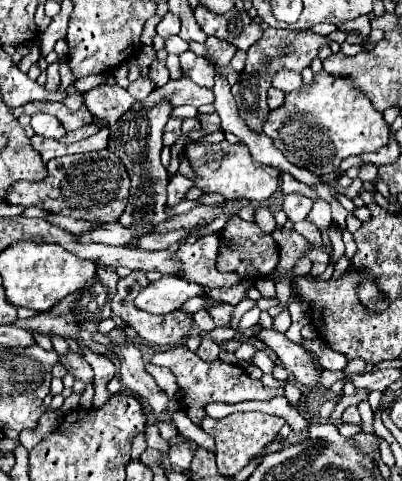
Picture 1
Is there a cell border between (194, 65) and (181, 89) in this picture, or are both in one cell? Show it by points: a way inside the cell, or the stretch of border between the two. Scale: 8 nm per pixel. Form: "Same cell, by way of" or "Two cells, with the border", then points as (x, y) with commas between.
Two cells, with the border (183, 75), (185, 77), (190, 78), (190, 80), (198, 84), (198, 86), (213, 89)

